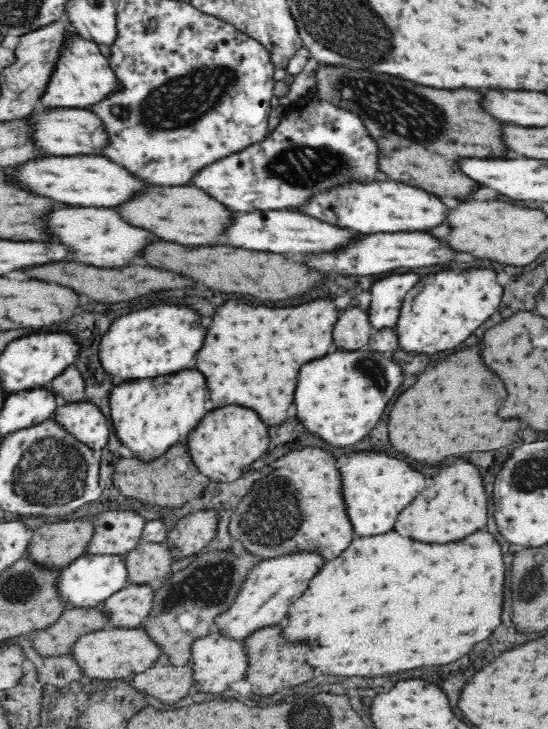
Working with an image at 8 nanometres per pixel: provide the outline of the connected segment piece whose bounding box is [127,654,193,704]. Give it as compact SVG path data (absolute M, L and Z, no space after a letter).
M161 654L148 672L139 672L127 680L136 692L148 694L164 704L174 704L190 690L191 666L189 662L186 666L173 667L167 656Z

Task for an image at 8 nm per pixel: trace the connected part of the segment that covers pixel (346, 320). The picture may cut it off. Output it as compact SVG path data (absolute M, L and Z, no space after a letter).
M360 308L346 310L338 322L334 324L334 344L342 352L361 350L369 345L372 327L368 322L368 314Z

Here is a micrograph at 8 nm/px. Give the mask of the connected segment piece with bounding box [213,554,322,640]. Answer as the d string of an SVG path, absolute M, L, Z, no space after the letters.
M286 554L254 564L252 572L248 572L240 590L237 590L238 594L234 597L232 606L214 617L213 624L216 626L213 629L218 628L217 631L226 638L242 640L260 628L282 622L286 618L288 606L302 596L302 592L308 588L310 578L320 568L322 558L316 554Z

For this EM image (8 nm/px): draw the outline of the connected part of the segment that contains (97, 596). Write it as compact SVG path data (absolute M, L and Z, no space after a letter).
M82 555L65 567L58 568L56 594L65 606L76 608L94 608L104 602L108 596L118 592L128 584L127 570L123 561L124 555Z

